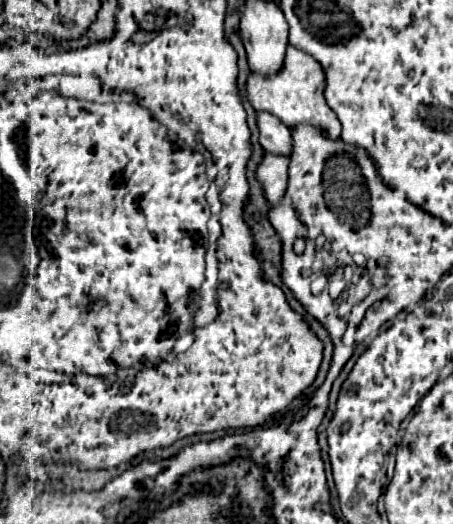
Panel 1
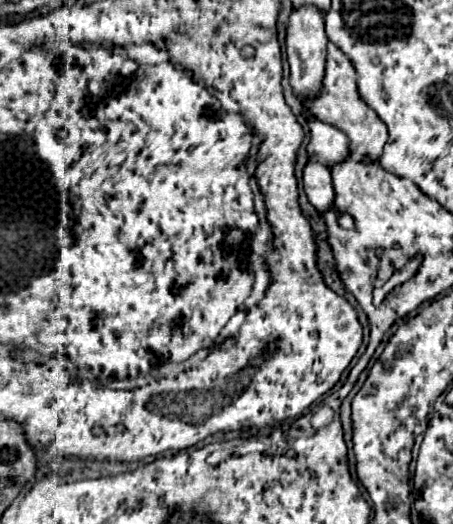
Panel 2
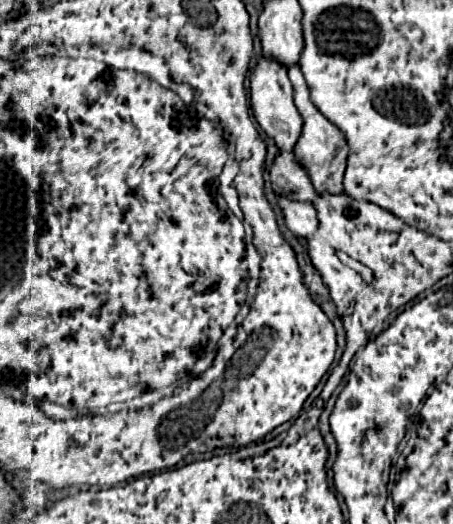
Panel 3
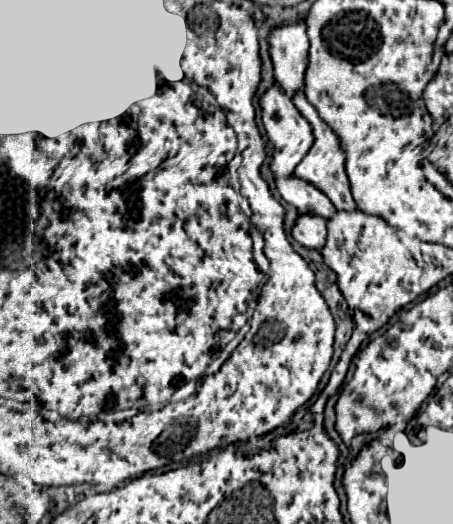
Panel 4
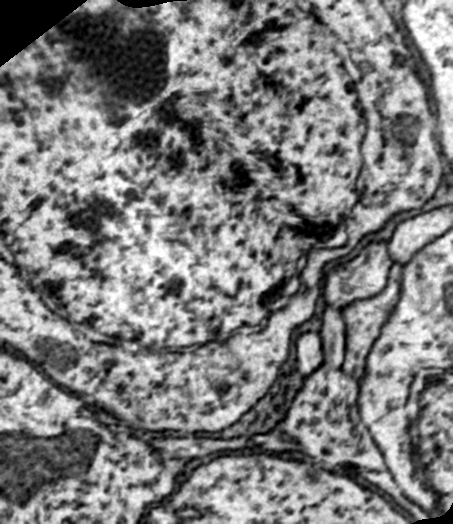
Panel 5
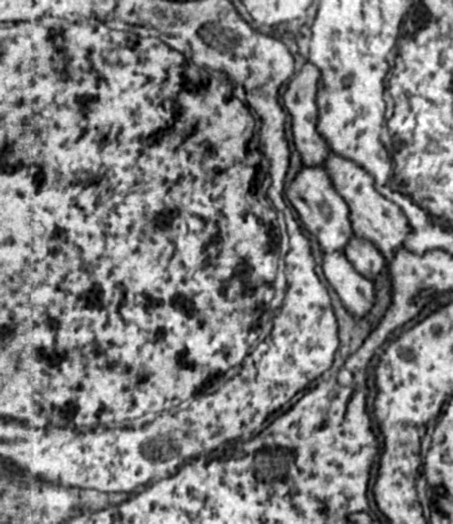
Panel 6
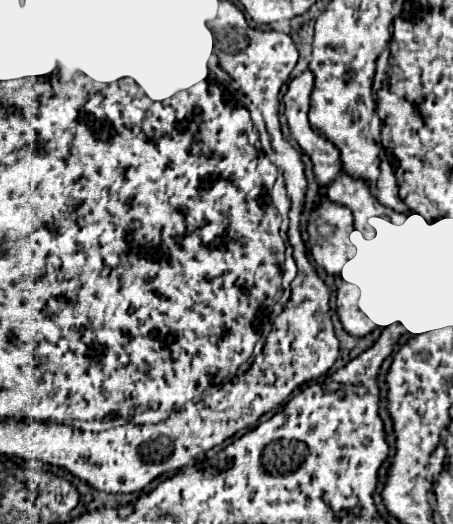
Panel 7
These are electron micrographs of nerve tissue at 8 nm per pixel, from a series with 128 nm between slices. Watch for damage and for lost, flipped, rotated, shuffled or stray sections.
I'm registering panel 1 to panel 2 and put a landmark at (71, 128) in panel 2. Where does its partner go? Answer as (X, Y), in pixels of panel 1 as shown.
(37, 149)

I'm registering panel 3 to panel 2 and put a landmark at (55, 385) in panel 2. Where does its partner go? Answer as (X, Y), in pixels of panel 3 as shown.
(28, 406)

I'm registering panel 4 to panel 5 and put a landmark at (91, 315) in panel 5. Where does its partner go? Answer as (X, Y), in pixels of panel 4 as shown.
(162, 393)

